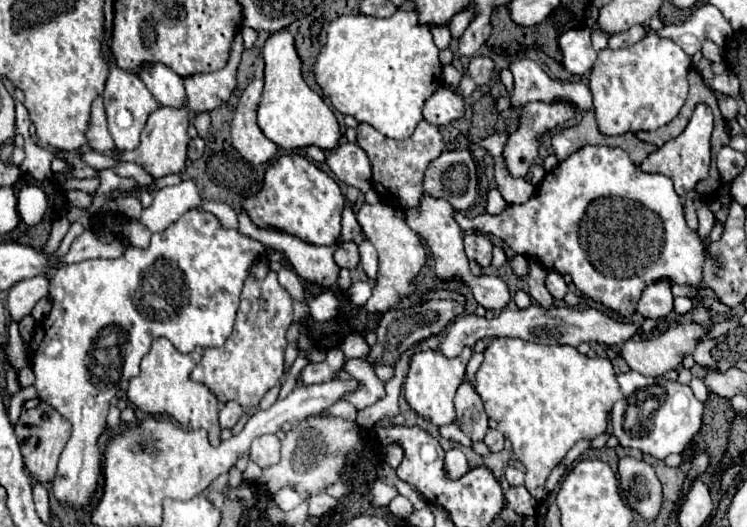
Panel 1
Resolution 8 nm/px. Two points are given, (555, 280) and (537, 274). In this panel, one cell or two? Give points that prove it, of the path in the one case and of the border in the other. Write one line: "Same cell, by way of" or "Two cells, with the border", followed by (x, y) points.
Two cells, with the border (548, 271), (546, 287), (547, 290), (549, 290), (549, 292), (551, 293), (551, 296), (554, 298), (555, 304)

